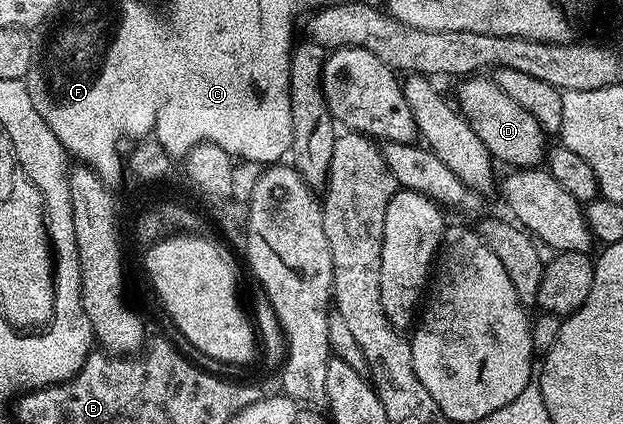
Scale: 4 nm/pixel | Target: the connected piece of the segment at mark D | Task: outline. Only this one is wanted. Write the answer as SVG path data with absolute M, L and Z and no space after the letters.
M484 73L459 80L460 88L456 91L455 106L464 120L482 137L482 145L492 154L493 160L512 163L513 168L540 167L546 159L546 133L542 125L534 117L534 113L526 113L510 93L506 93L496 84L495 78Z

